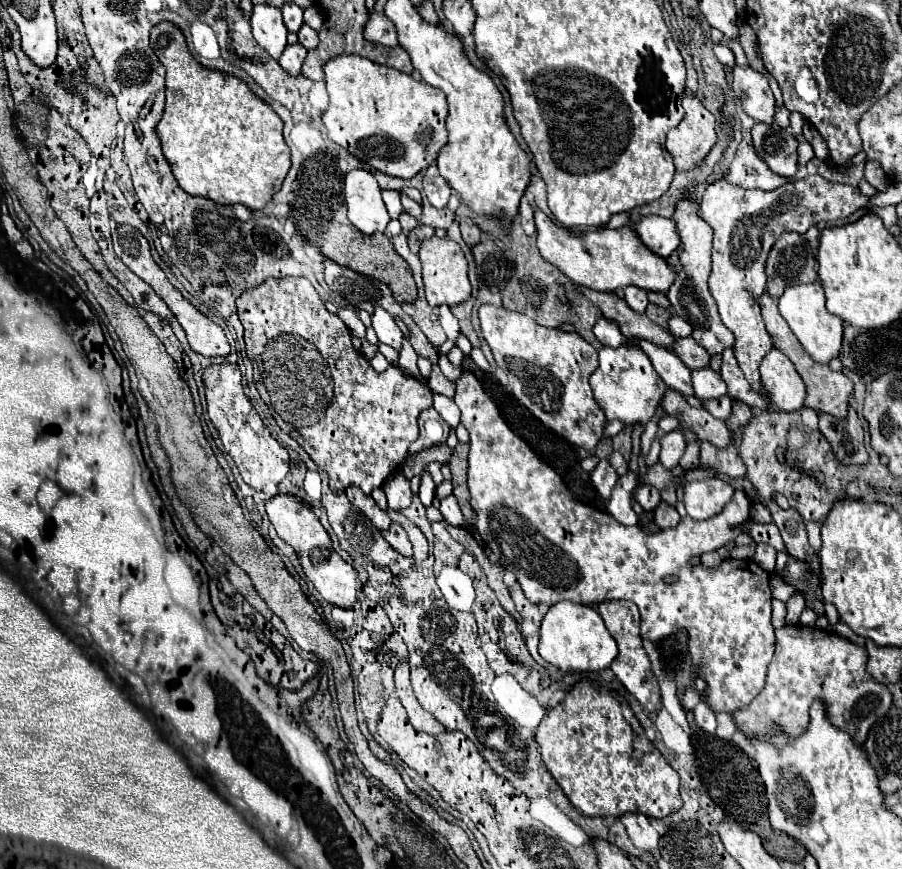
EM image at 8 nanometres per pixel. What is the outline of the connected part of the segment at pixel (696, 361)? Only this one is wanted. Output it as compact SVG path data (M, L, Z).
M678 337L672 351L682 359L688 369L702 369L710 365L710 353L706 353L706 349L702 349L702 345L698 345L692 337Z

